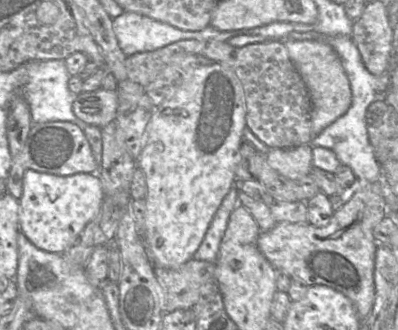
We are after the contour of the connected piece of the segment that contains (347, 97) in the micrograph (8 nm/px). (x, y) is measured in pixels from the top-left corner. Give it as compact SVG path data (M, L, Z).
M286 39L283 42L310 94L314 138L350 108L352 103L350 82L341 60L330 45L313 40Z

